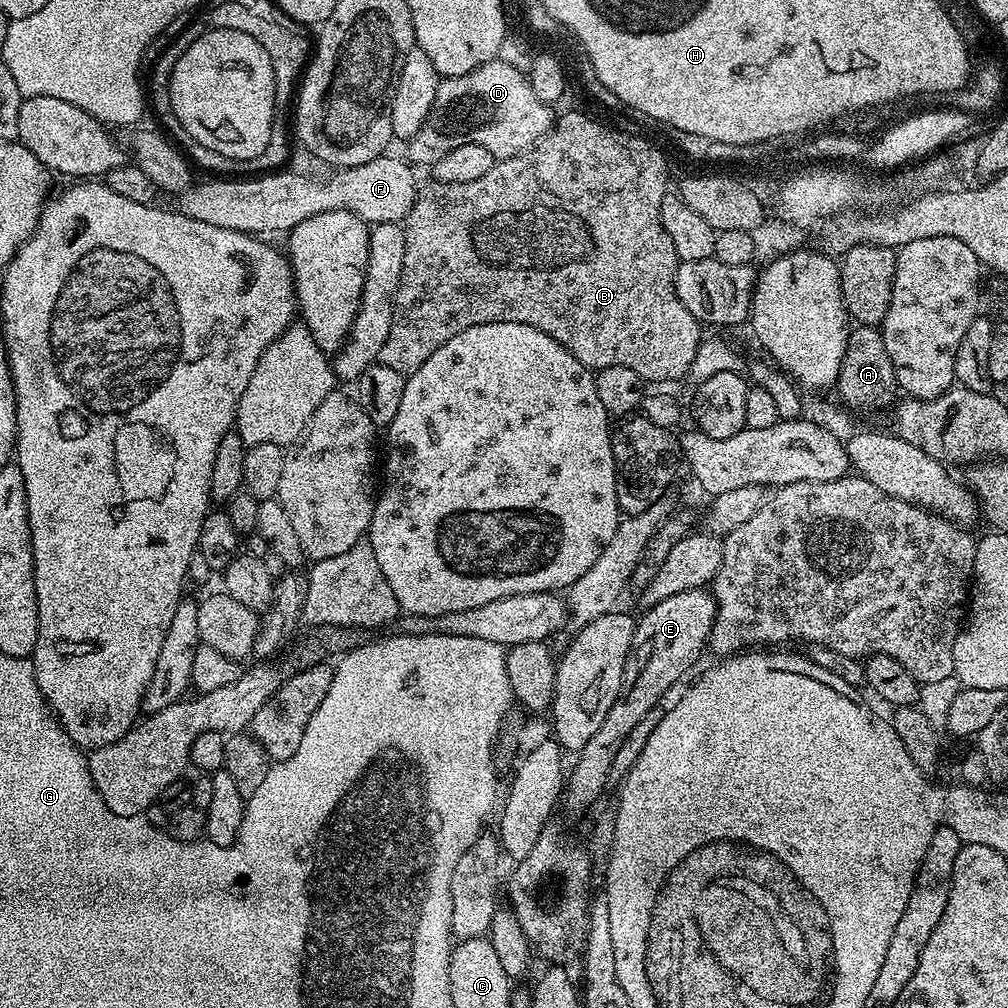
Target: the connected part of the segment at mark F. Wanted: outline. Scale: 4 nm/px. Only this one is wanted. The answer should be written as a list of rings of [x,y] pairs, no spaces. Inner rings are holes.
[[[385,154],[370,162],[362,162],[362,166],[332,170],[329,171],[329,176],[303,176],[300,172],[272,170],[267,174],[253,175],[251,178],[208,178],[212,180],[206,181],[205,184],[193,183],[179,193],[178,210],[183,216],[189,216],[198,222],[210,222],[210,226],[222,226],[226,230],[253,234],[268,234],[264,232],[287,234],[294,226],[298,226],[298,222],[339,208],[352,212],[369,226],[400,224],[408,217],[408,211],[414,206],[418,183],[416,184],[416,176],[412,173],[413,165],[407,159],[399,160],[392,155]]]

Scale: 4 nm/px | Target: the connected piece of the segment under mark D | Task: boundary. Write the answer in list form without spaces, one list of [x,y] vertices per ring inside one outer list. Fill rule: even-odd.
[[[497,58],[470,70],[470,74],[445,76],[441,79],[438,94],[434,94],[434,106],[430,106],[430,114],[426,114],[422,130],[418,130],[418,134],[414,134],[412,139],[407,141],[406,156],[416,166],[434,165],[438,162],[438,158],[442,158],[442,154],[450,154],[454,146],[464,144],[462,134],[456,130],[452,132],[454,124],[458,124],[458,128],[464,128],[468,144],[468,136],[472,134],[472,130],[478,130],[482,122],[486,126],[492,126],[498,120],[498,116],[514,116],[514,132],[520,130],[528,132],[530,128],[542,137],[552,129],[554,123],[552,111],[549,105],[538,98],[538,94],[534,94],[525,73],[519,72],[514,66],[506,66],[506,62]],[[448,116],[452,128],[448,126]]]

